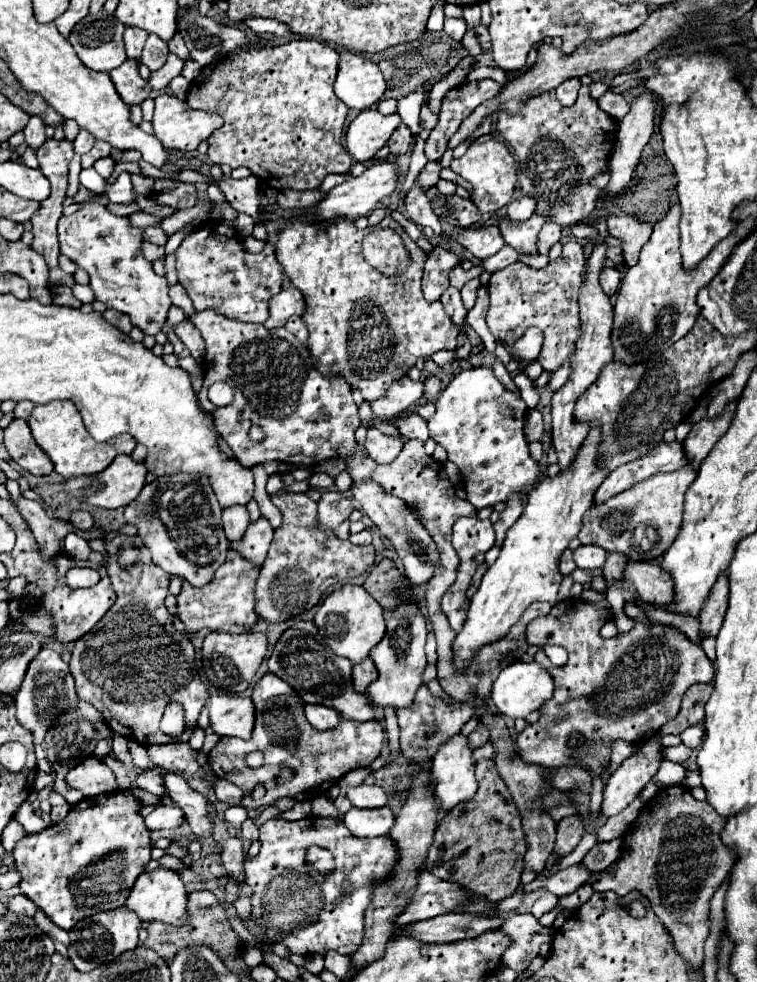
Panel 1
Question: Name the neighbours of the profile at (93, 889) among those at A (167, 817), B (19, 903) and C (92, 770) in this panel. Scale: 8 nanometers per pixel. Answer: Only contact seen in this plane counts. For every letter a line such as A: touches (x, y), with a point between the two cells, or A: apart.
A: touches (145, 824)
B: touches (30, 900)
C: touches (101, 793)

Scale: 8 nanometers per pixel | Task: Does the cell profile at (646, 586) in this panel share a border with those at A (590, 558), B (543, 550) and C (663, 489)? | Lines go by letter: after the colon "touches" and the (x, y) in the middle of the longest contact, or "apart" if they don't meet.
A: apart
B: apart
C: touches (643, 560)

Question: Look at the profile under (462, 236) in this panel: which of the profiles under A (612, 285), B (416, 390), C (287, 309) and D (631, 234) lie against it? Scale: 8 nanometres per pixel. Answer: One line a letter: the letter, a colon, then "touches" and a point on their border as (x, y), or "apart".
A: apart
B: apart
C: apart
D: apart

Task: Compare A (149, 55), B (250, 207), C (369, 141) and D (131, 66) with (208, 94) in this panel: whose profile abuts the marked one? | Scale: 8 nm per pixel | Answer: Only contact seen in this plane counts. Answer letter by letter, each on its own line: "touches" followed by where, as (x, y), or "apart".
A: apart
B: touches (257, 179)
C: touches (346, 148)
D: apart

